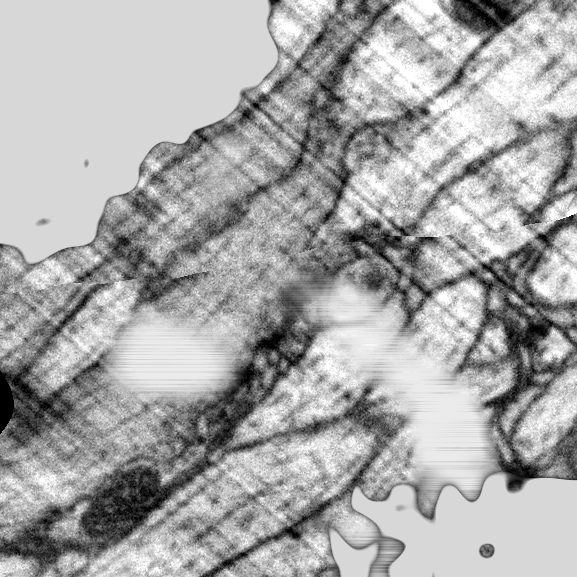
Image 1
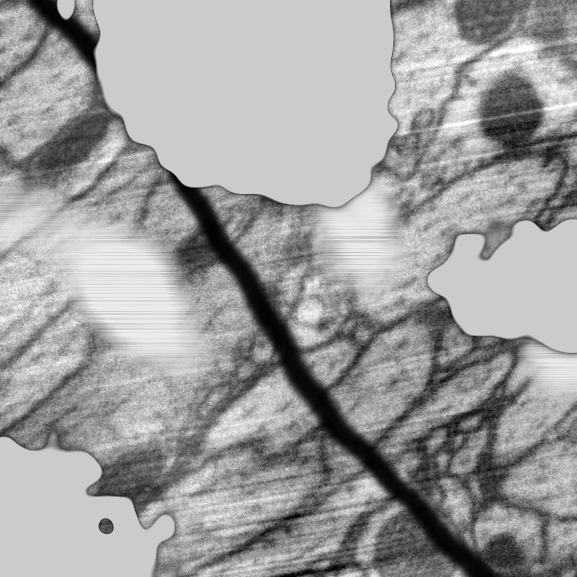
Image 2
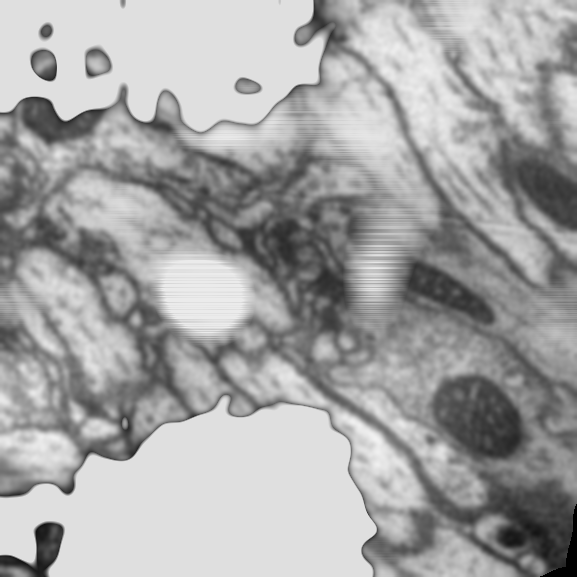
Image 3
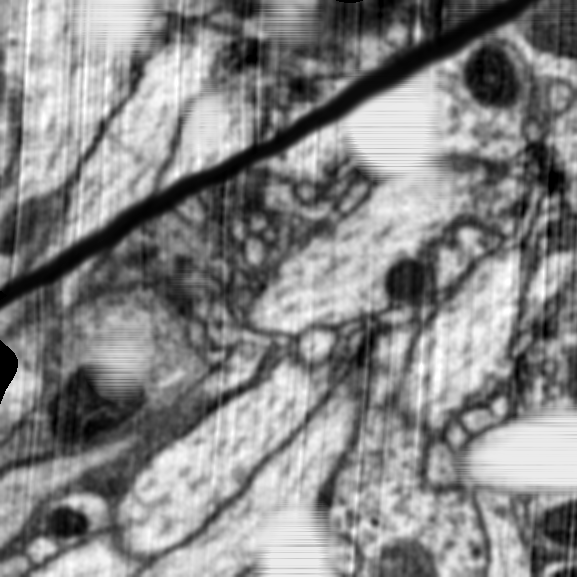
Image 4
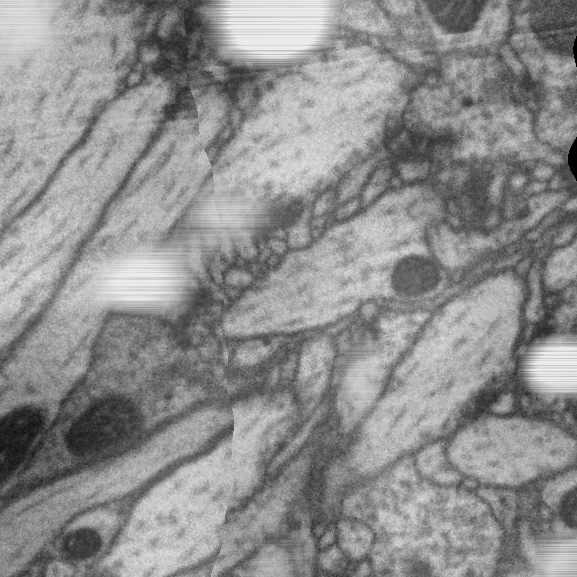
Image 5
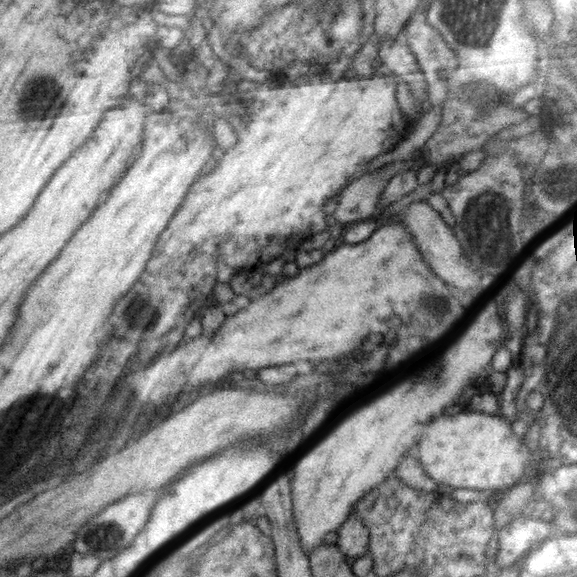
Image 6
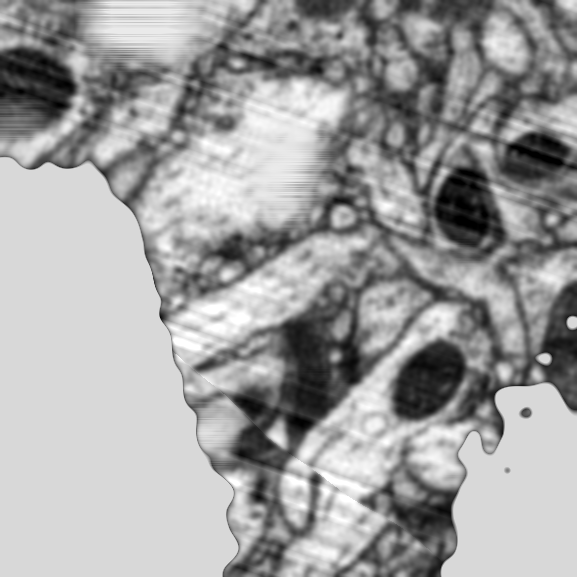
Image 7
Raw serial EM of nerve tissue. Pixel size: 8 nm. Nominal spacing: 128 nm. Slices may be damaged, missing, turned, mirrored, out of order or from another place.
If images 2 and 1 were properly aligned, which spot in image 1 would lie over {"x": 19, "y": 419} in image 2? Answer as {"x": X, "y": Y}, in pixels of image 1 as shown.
{"x": 22, "y": 426}

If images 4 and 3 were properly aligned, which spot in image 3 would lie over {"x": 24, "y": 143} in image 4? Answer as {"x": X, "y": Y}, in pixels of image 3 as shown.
{"x": 566, "y": 121}

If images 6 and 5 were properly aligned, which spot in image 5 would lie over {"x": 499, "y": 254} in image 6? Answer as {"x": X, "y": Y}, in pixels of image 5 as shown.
{"x": 486, "y": 225}

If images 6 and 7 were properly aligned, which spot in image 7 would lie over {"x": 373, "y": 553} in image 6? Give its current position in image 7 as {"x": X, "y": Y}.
{"x": 395, "y": 575}

